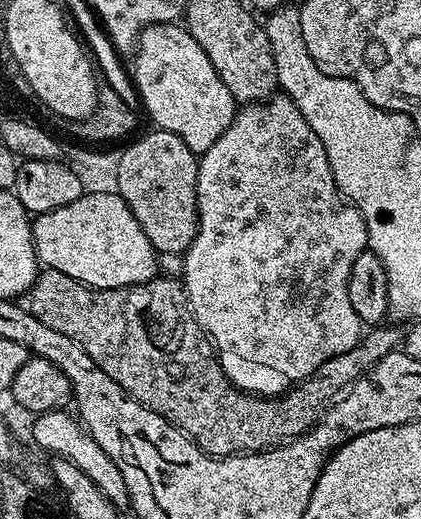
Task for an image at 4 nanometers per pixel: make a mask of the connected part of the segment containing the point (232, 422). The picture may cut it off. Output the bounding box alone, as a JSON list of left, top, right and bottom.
[16,268,404,457]

